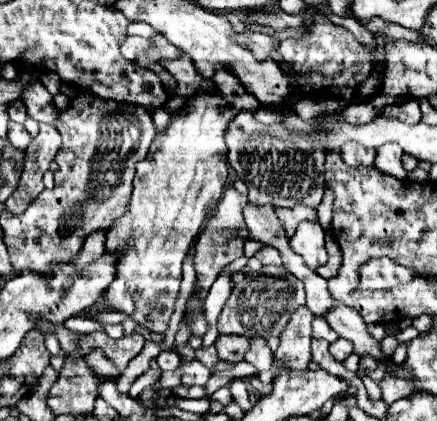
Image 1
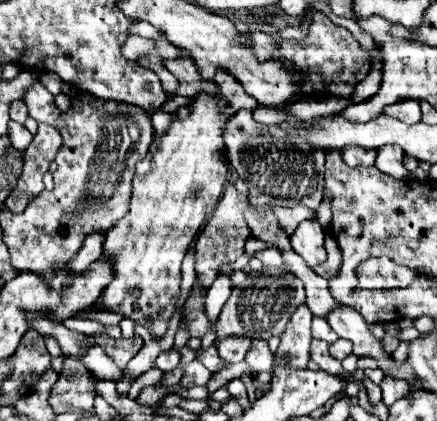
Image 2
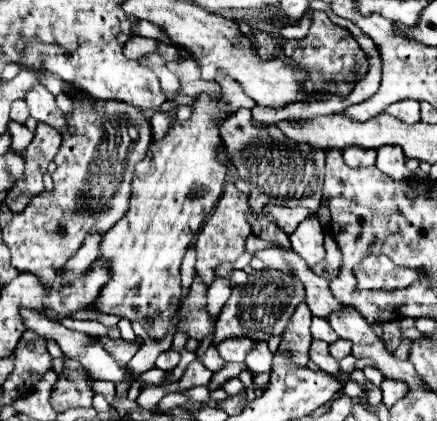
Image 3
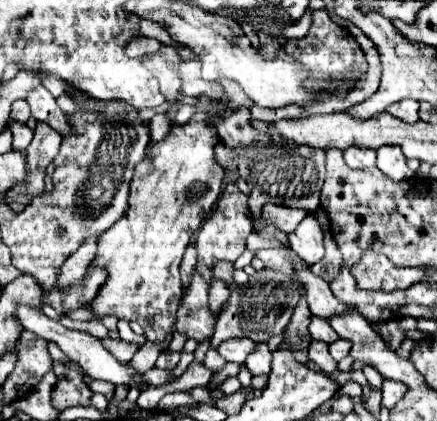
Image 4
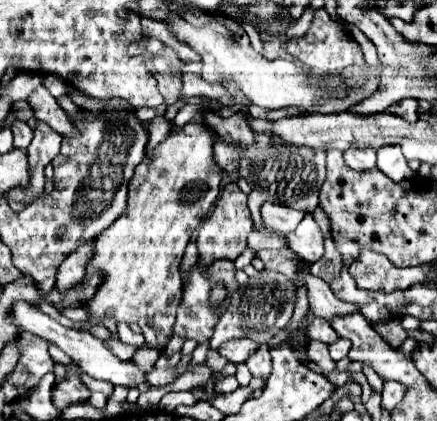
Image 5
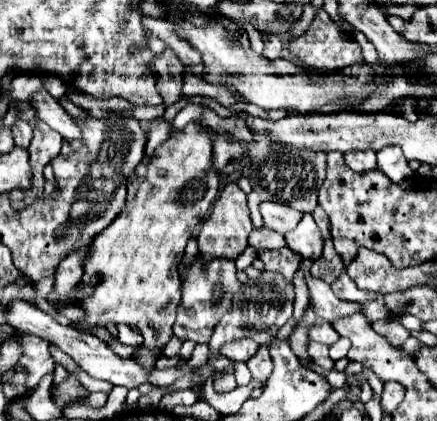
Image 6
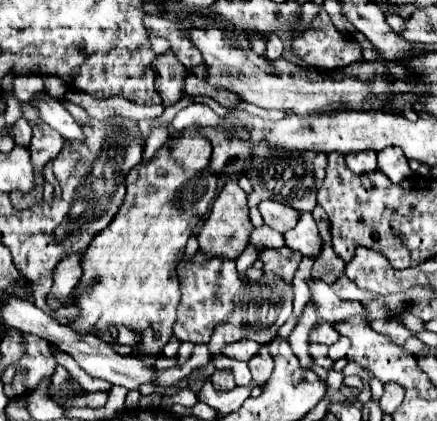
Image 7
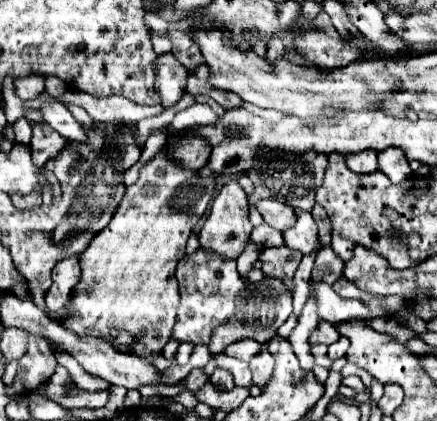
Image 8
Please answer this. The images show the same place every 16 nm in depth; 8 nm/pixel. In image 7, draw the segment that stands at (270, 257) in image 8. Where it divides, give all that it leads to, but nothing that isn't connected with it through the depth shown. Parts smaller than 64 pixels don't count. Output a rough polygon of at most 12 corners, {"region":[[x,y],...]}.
{"region":[[284,246],[262,250],[264,272],[292,282],[300,254]]}

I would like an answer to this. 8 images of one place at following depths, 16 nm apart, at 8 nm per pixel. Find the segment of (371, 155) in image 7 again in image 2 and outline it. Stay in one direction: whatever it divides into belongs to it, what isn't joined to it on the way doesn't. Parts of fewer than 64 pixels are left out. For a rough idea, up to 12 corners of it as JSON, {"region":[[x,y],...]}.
{"region":[[360,146],[342,148],[352,168],[374,166],[376,150]]}

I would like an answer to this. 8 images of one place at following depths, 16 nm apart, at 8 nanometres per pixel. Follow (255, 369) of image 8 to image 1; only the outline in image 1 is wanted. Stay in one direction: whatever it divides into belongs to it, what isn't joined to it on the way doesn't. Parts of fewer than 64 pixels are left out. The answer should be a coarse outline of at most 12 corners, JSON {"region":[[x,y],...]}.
{"region":[[250,338],[246,362],[270,370],[274,356],[264,338]]}

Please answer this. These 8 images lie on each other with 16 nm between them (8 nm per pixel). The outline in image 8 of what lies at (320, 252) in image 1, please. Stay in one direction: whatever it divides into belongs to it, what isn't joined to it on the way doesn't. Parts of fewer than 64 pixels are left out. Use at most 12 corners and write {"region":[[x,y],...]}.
{"region":[[296,210],[296,224],[284,232],[286,246],[302,254],[318,252],[312,214]]}

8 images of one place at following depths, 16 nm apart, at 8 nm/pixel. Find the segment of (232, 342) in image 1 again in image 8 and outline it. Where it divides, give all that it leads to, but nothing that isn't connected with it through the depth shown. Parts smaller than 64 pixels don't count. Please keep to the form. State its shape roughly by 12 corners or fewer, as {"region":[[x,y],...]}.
{"region":[[238,340],[224,348],[224,354],[248,362],[262,344]]}

